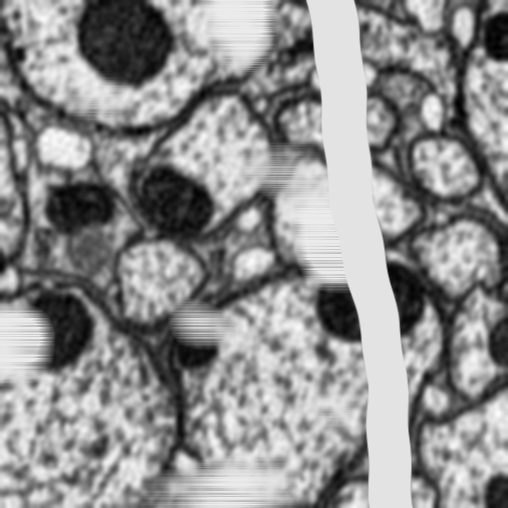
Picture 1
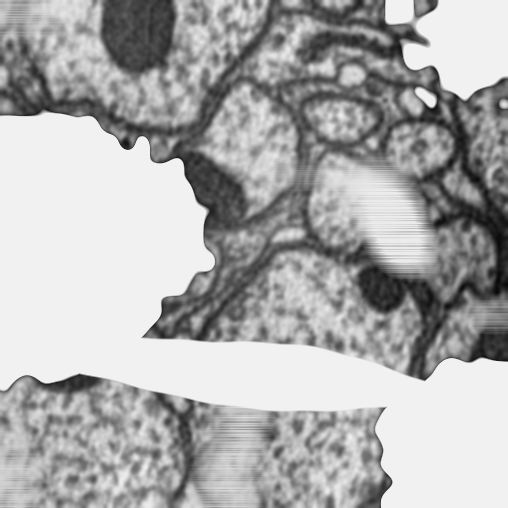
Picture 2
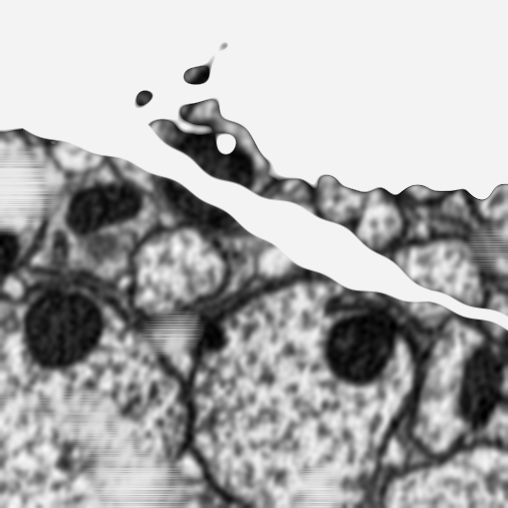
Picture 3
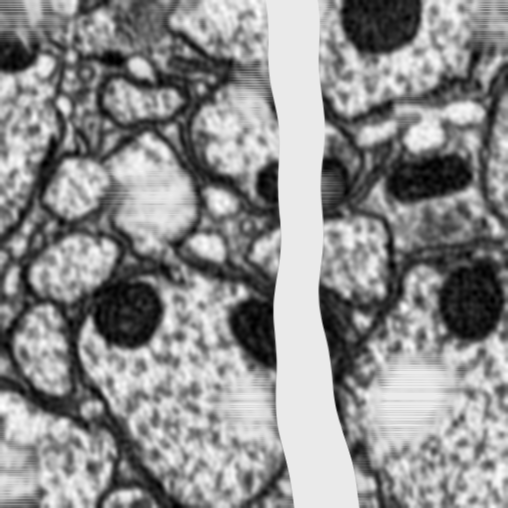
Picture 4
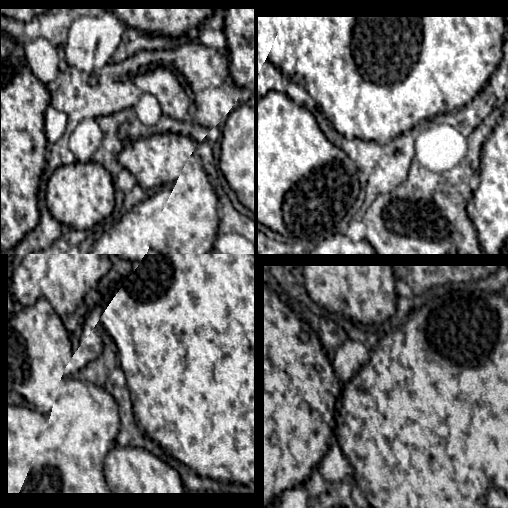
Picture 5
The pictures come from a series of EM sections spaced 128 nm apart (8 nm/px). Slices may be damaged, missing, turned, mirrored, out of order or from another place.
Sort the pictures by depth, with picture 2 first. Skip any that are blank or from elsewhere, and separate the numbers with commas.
2, 5, 3, 1, 4

